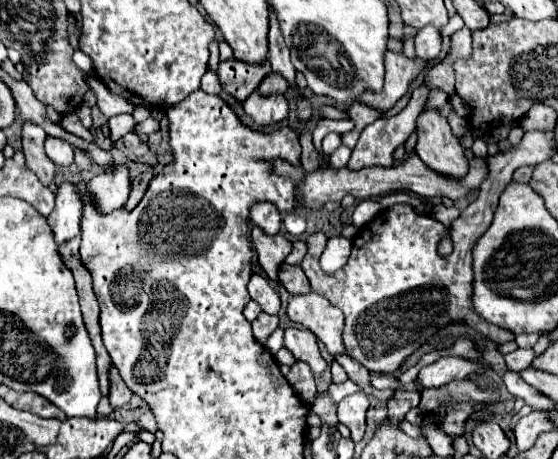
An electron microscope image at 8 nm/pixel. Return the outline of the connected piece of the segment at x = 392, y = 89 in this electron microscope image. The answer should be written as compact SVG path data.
M395 52L385 54L387 66L385 66L385 88L381 92L365 92L359 100L379 108L379 110L391 110L401 96L407 94L411 82L421 74L421 70L427 68L425 60L399 56Z

